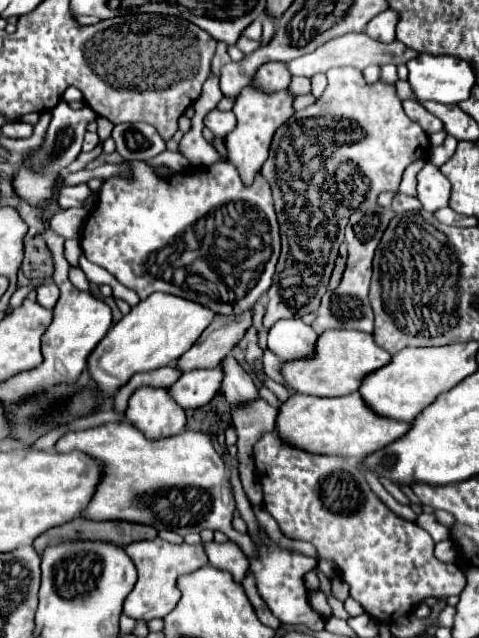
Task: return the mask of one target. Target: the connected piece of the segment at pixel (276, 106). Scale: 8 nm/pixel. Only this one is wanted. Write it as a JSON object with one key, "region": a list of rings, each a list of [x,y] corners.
{"region":[[[247,85],[237,97],[233,113],[237,117],[237,127],[225,137],[225,143],[229,149],[229,161],[233,161],[237,165],[241,179],[245,183],[251,183],[255,173],[265,163],[275,129],[293,115],[293,97],[287,93],[287,89],[267,95],[261,91],[253,91],[253,87]]]}

